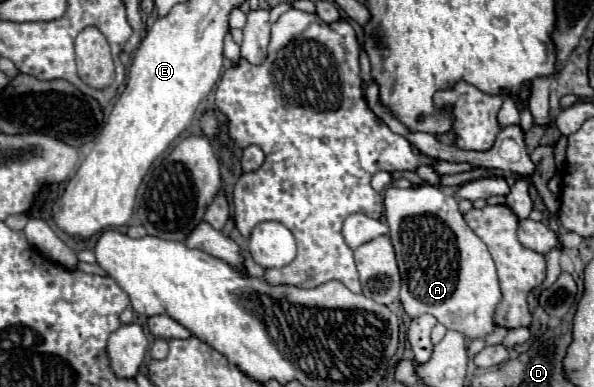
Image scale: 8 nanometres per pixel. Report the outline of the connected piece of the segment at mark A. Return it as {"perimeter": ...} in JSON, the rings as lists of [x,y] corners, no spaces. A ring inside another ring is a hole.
{"perimeter":[[[390,184],[384,190],[384,216],[390,228],[388,236],[394,246],[402,276],[400,302],[406,314],[410,318],[416,318],[420,314],[432,314],[440,324],[462,332],[466,338],[482,338],[490,334],[496,328],[496,324],[492,322],[492,314],[502,296],[494,260],[486,244],[464,222],[454,194],[440,186],[430,186],[430,184],[418,188],[414,186],[396,188]]]}

